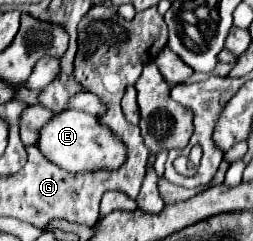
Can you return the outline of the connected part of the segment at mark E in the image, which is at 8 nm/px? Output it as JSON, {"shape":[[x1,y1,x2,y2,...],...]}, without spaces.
{"shape":[[66,109,52,117,52,121,42,129,38,149,50,159,52,163,60,165,68,173,90,173,90,171,116,171,124,165,128,153,126,145,94,115,84,111]]}

